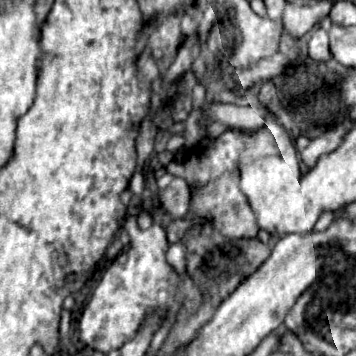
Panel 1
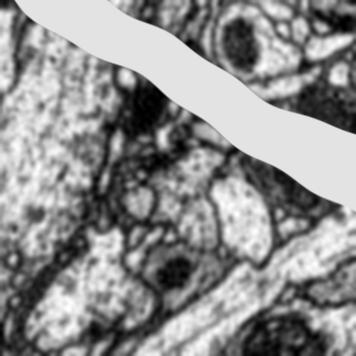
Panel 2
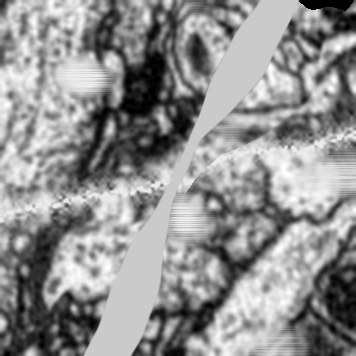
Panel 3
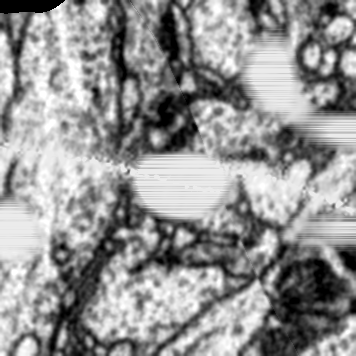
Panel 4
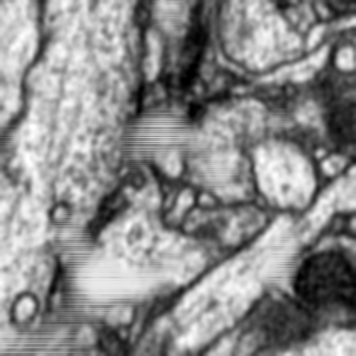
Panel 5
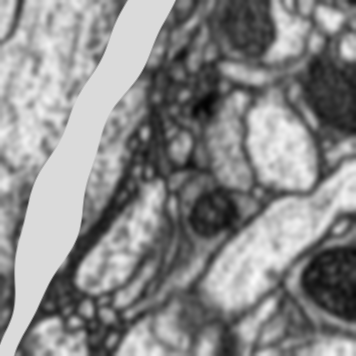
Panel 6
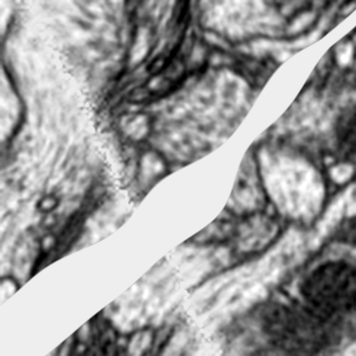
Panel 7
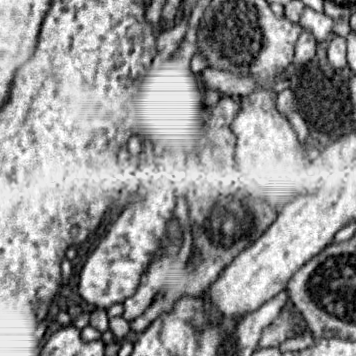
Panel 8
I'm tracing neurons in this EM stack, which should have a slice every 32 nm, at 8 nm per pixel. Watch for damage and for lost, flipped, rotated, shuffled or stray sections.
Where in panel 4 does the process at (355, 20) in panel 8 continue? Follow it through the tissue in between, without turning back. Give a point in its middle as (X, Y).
(342, 27)

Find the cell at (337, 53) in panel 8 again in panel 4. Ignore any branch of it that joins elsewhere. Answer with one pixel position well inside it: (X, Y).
(311, 54)

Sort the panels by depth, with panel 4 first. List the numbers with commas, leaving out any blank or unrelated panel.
4, 7, 5, 3, 2, 1, 6, 8

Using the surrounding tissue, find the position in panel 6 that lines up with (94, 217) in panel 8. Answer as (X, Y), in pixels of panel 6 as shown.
(97, 212)

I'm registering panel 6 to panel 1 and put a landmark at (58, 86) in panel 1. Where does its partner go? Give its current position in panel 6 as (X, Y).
(39, 17)

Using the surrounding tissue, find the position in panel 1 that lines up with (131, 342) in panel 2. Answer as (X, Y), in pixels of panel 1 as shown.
(186, 335)

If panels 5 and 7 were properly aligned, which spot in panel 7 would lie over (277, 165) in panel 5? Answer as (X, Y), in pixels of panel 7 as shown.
(284, 170)

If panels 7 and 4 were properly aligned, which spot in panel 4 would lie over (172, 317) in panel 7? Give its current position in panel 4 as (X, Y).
(156, 335)

